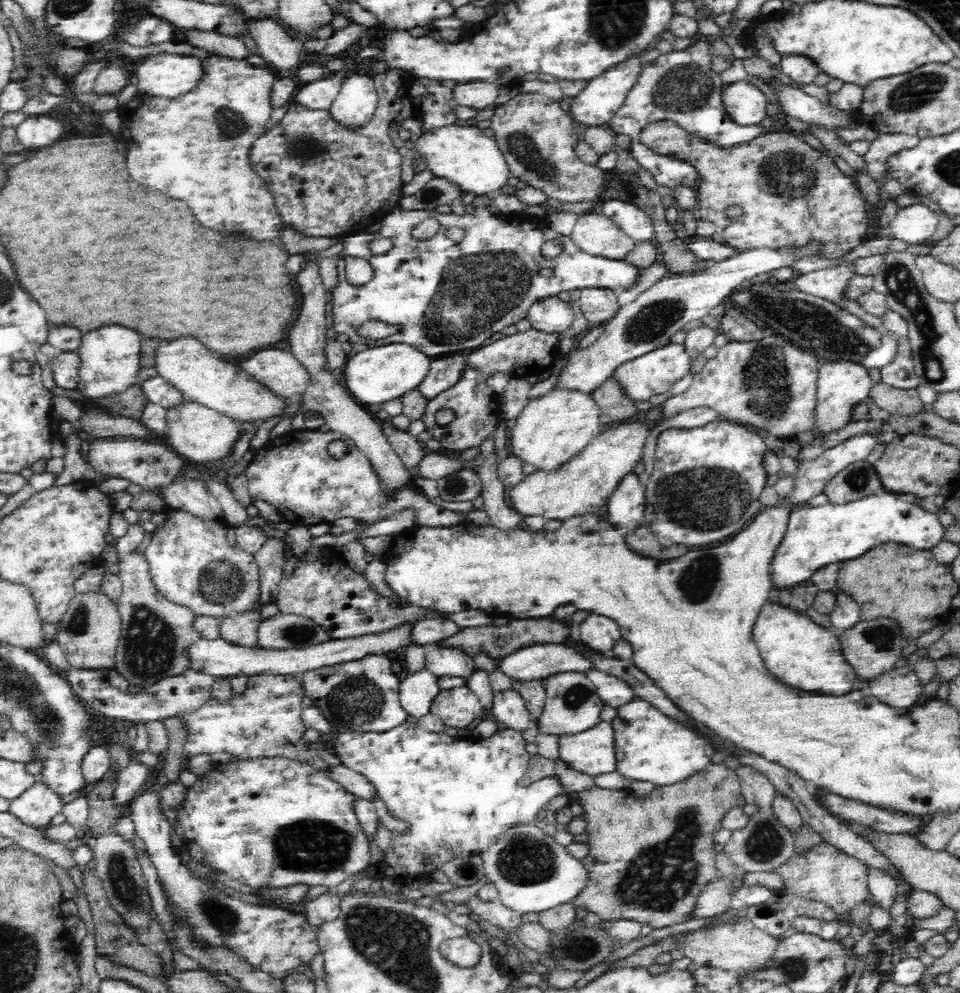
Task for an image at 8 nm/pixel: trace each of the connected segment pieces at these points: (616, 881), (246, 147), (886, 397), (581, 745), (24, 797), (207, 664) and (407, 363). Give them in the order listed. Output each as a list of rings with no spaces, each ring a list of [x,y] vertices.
[[[706,764],[700,772],[682,782],[655,785],[646,798],[638,798],[627,790],[609,790],[599,787],[578,793],[583,819],[589,835],[589,853],[582,859],[589,870],[589,883],[572,902],[585,907],[593,919],[606,921],[633,920],[647,922],[652,928],[674,926],[688,922],[693,916],[697,898],[706,884],[722,876],[714,860],[714,833],[718,831],[722,816],[738,806],[741,782],[737,772],[721,764]]]
[[[207,52],[210,56],[200,59],[203,76],[190,92],[171,101],[147,99],[146,95],[138,94],[132,102],[117,108],[121,119],[120,138],[128,144],[128,170],[140,184],[188,202],[206,228],[271,240],[283,246],[280,232],[287,226],[280,219],[272,193],[248,161],[252,142],[267,131],[266,124],[271,122],[271,92],[278,77],[269,66],[258,68],[246,60]]]
[[[880,382],[873,385],[868,397],[889,415],[913,417],[925,413],[916,389],[902,390]]]
[[[600,721],[594,728],[578,734],[562,734],[559,737],[559,758],[570,768],[591,777],[617,770],[615,732],[610,721]]]
[[[38,776],[32,786],[10,802],[9,811],[22,822],[40,829],[49,826],[52,818],[61,812],[62,799]]]
[[[414,620],[402,622],[390,630],[382,630],[376,634],[364,634],[340,640],[326,640],[307,648],[292,648],[289,650],[271,650],[261,647],[250,648],[249,646],[238,646],[234,643],[226,642],[222,637],[214,639],[198,638],[194,644],[186,646],[187,658],[191,663],[189,668],[197,673],[204,673],[213,677],[235,677],[237,675],[256,674],[298,674],[322,669],[326,666],[336,666],[338,664],[353,663],[366,658],[372,654],[386,655],[394,652],[402,646],[411,643],[412,627]]]
[[[406,343],[377,345],[348,355],[343,367],[341,383],[350,396],[362,406],[384,404],[394,398],[400,398],[402,394],[406,394],[412,388],[417,388],[428,374],[431,359]]]

